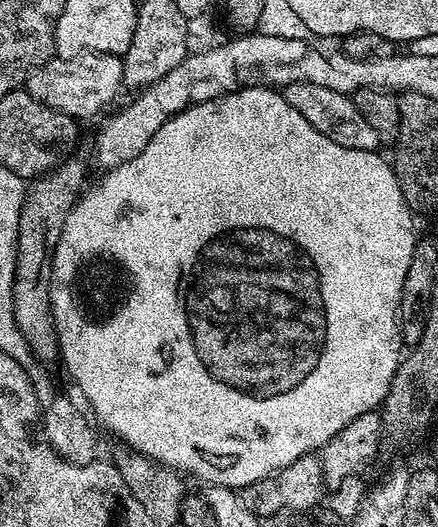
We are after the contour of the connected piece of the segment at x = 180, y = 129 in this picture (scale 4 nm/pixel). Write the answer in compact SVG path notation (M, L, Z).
M254 87L253 89L239 89L236 93L227 93L225 97L220 97L217 101L191 105L189 109L174 114L152 136L150 143L146 143L146 147L138 156L122 163L117 169L107 170L103 174L104 178L92 190L89 188L77 200L76 206L66 215L66 223L60 228L60 235L54 242L52 270L50 271L50 307L56 328L56 342L60 344L58 357L61 362L64 360L69 375L76 380L81 395L88 400L89 406L87 405L87 408L90 410L91 416L97 422L100 420L114 436L120 437L116 439L119 439L128 448L146 455L152 461L159 461L161 465L167 465L168 468L175 469L184 475L193 473L194 476L208 481L204 483L209 486L239 491L250 483L261 481L263 477L269 477L277 469L294 463L294 459L298 459L302 454L316 453L323 449L327 441L334 439L334 435L338 435L338 431L342 431L342 427L346 427L346 423L350 423L350 419L358 419L358 415L379 410L383 406L384 396L388 394L390 383L400 365L402 356L398 320L400 300L402 299L406 271L409 270L411 256L414 255L418 240L416 225L412 222L414 214L402 195L402 187L396 178L396 170L385 158L383 161L379 157L380 155L376 151L358 151L354 147L342 147L342 143L334 143L334 139L322 135L322 131L314 131L314 127L310 127L310 123L306 123L306 119L302 119L302 115L298 115L298 111L294 111L294 107L290 107L290 103L286 103L283 92L272 87L267 89Z

